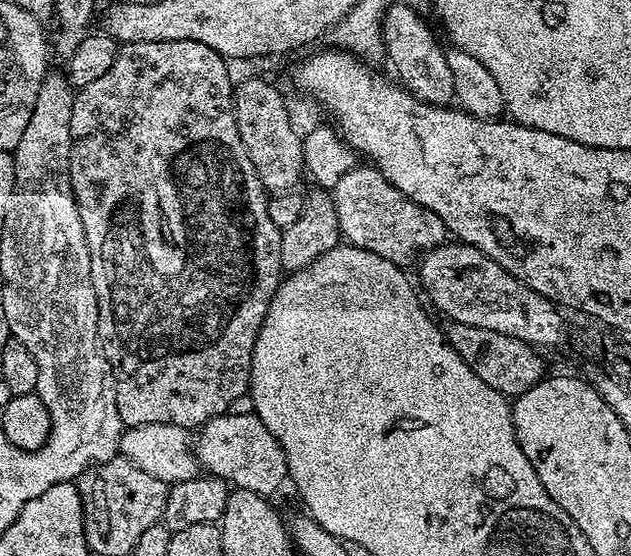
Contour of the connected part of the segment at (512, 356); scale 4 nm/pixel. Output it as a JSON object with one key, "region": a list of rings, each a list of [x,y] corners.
{"region":[[[457,321],[447,326],[446,336],[448,343],[462,355],[462,359],[494,391],[503,397],[515,399],[521,397],[530,387],[542,381],[546,375],[541,352],[535,345],[527,345],[522,339],[510,335],[498,335],[498,331],[486,331],[486,327],[470,327]]]}

